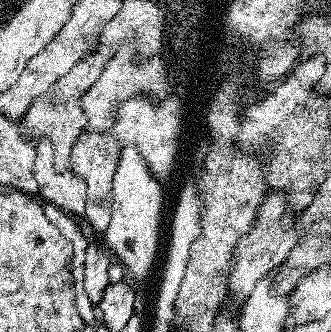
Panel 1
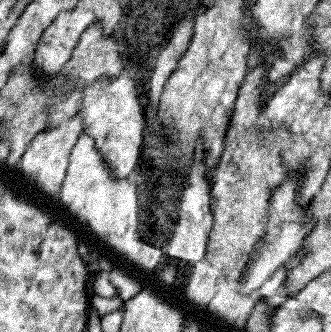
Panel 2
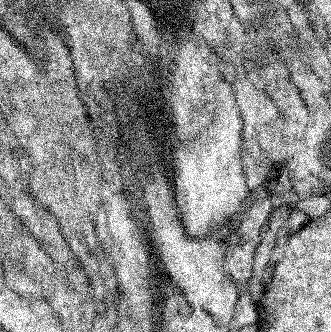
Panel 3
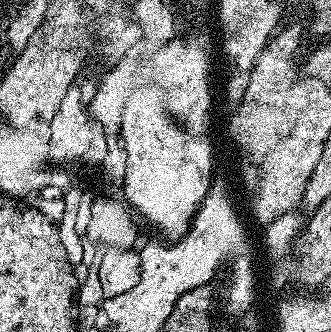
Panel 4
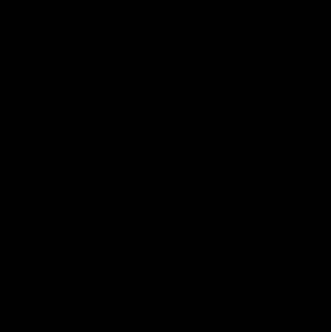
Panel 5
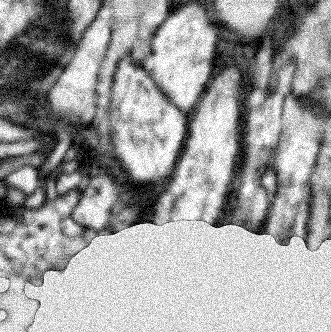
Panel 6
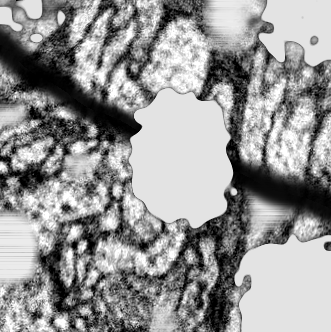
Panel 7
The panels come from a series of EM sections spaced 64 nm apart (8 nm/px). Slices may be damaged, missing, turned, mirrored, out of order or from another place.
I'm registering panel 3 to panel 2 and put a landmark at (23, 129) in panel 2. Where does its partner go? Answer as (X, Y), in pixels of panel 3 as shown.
(284, 97)

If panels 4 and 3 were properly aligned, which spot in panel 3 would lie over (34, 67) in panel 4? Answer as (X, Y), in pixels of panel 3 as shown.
(320, 53)

